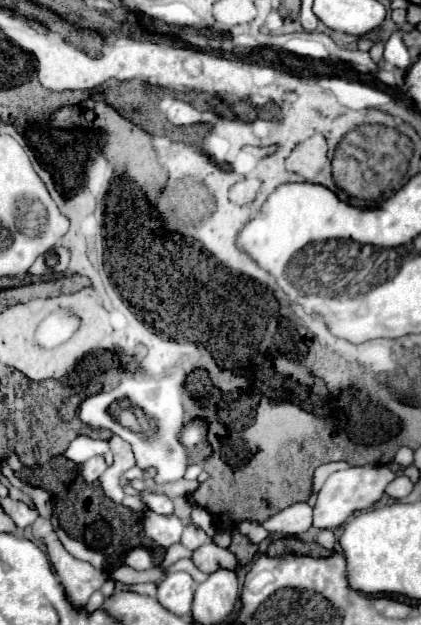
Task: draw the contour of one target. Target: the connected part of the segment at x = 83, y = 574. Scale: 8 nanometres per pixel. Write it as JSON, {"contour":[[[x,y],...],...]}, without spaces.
{"contour":[[[39,517],[39,521],[35,521],[35,525],[33,525],[33,535],[45,543],[49,561],[63,585],[63,591],[65,591],[69,603],[75,609],[83,609],[87,605],[91,593],[101,589],[101,585],[107,581],[105,571],[99,571],[99,569],[91,567],[89,563],[83,563],[83,561],[71,557],[65,551],[65,547],[61,545],[59,537],[55,535],[49,519]]]}

